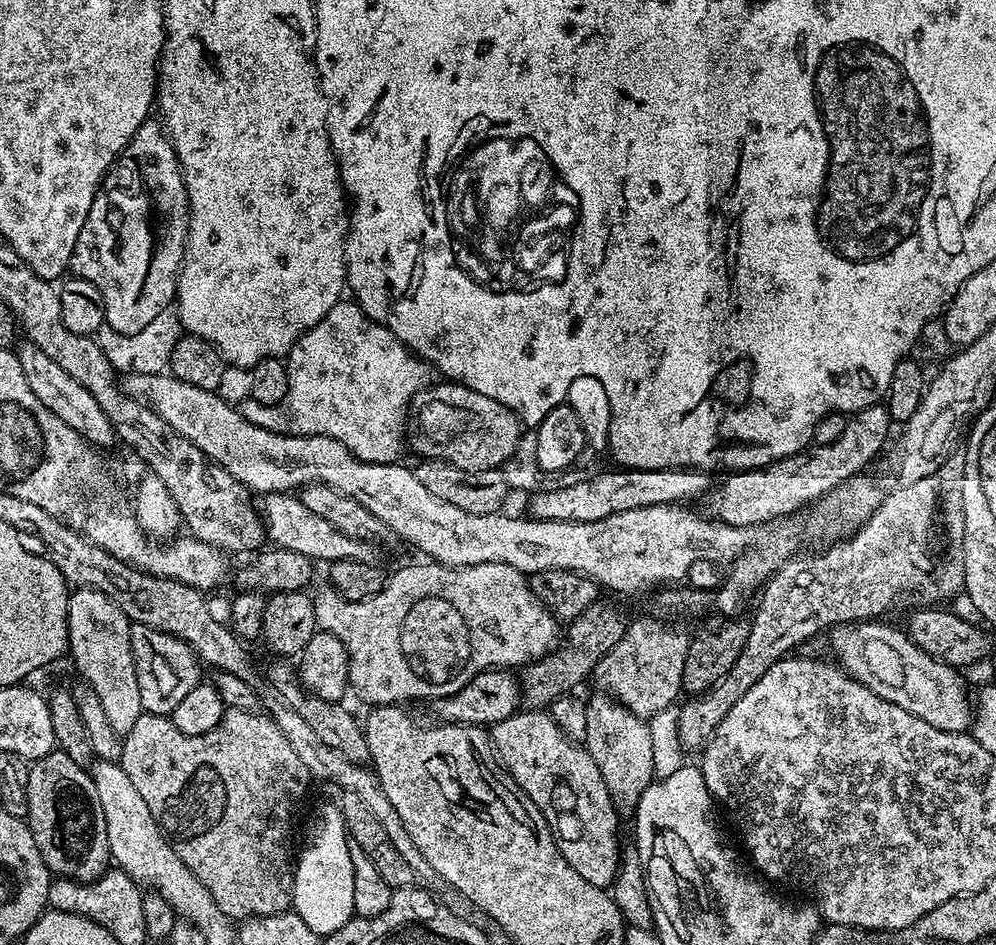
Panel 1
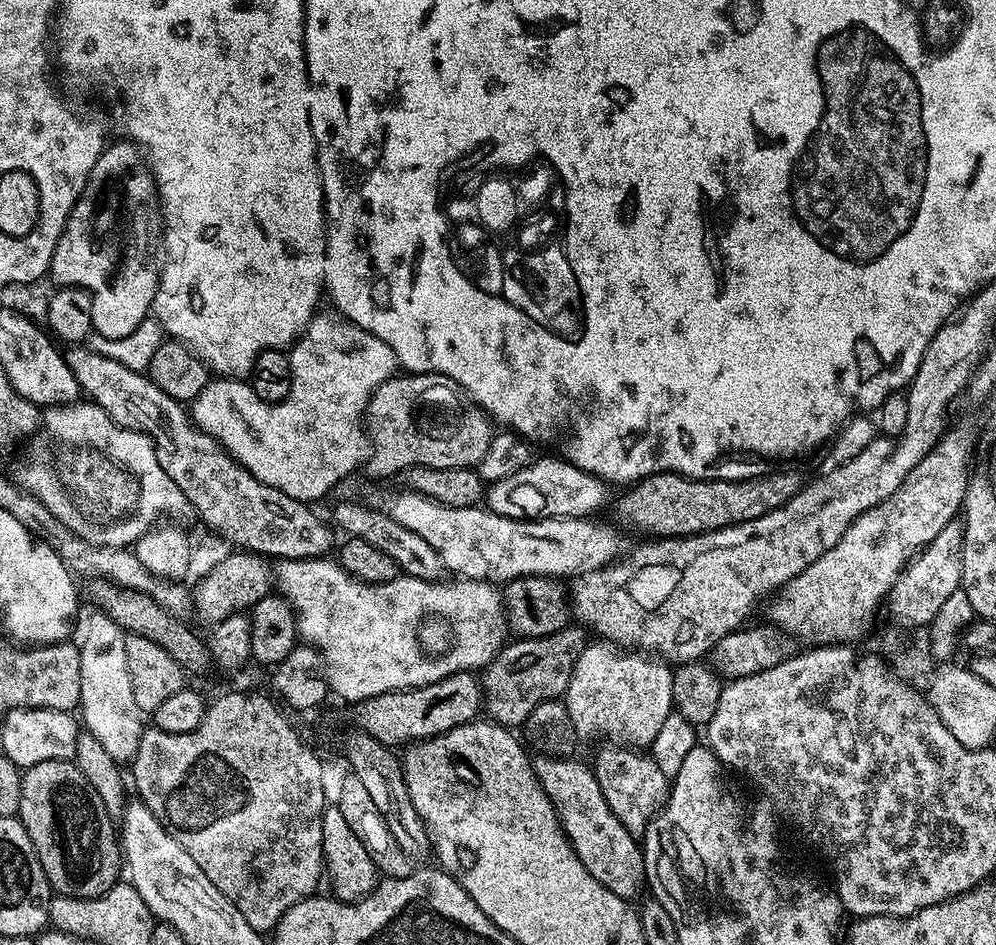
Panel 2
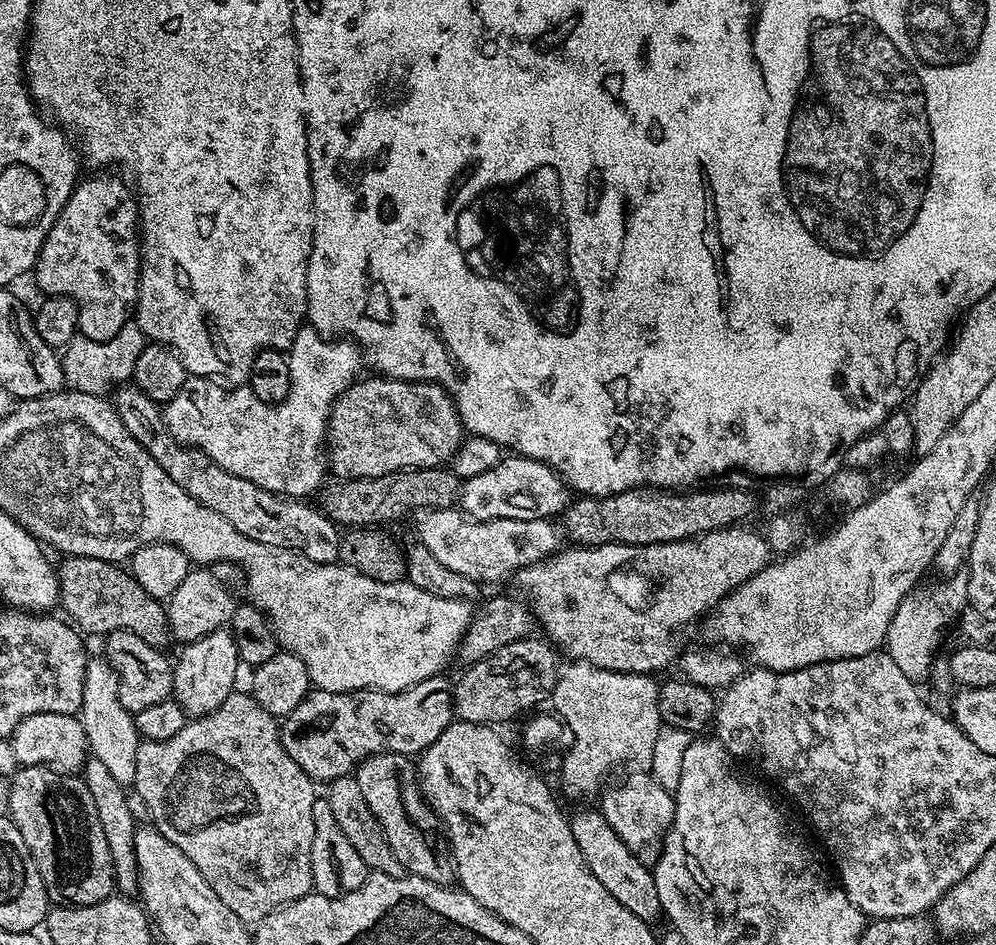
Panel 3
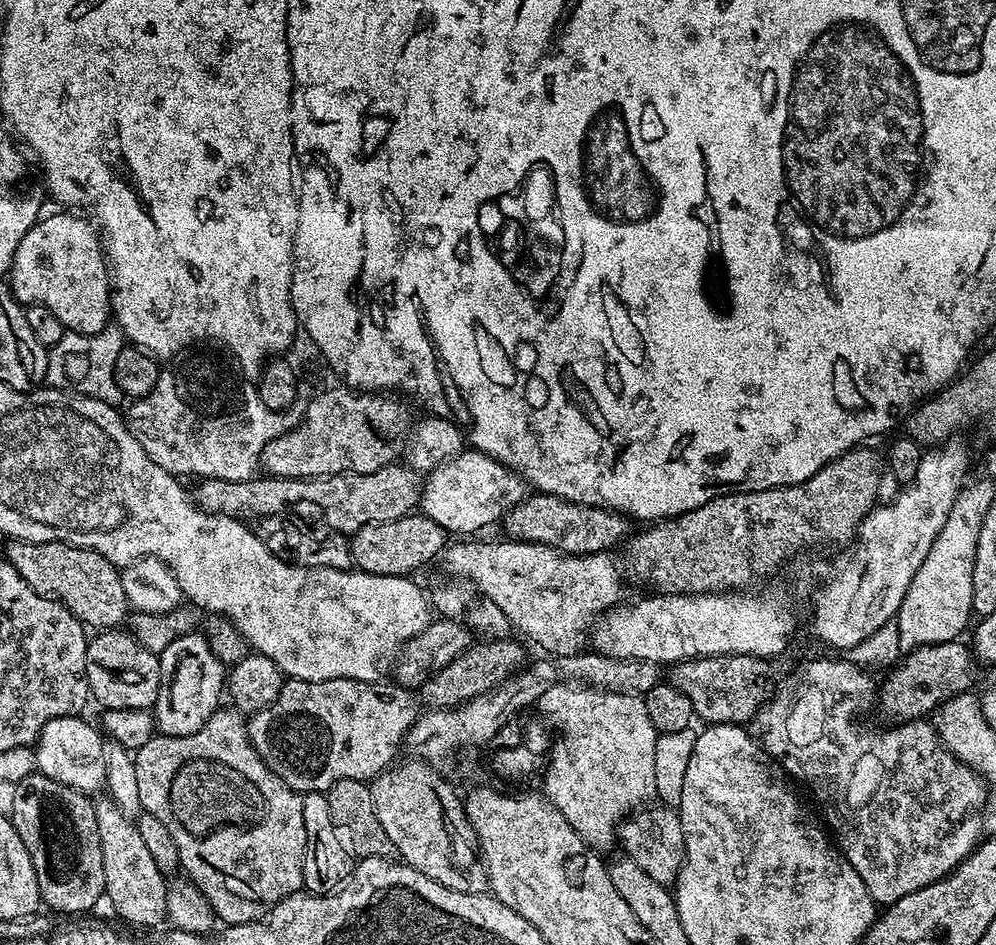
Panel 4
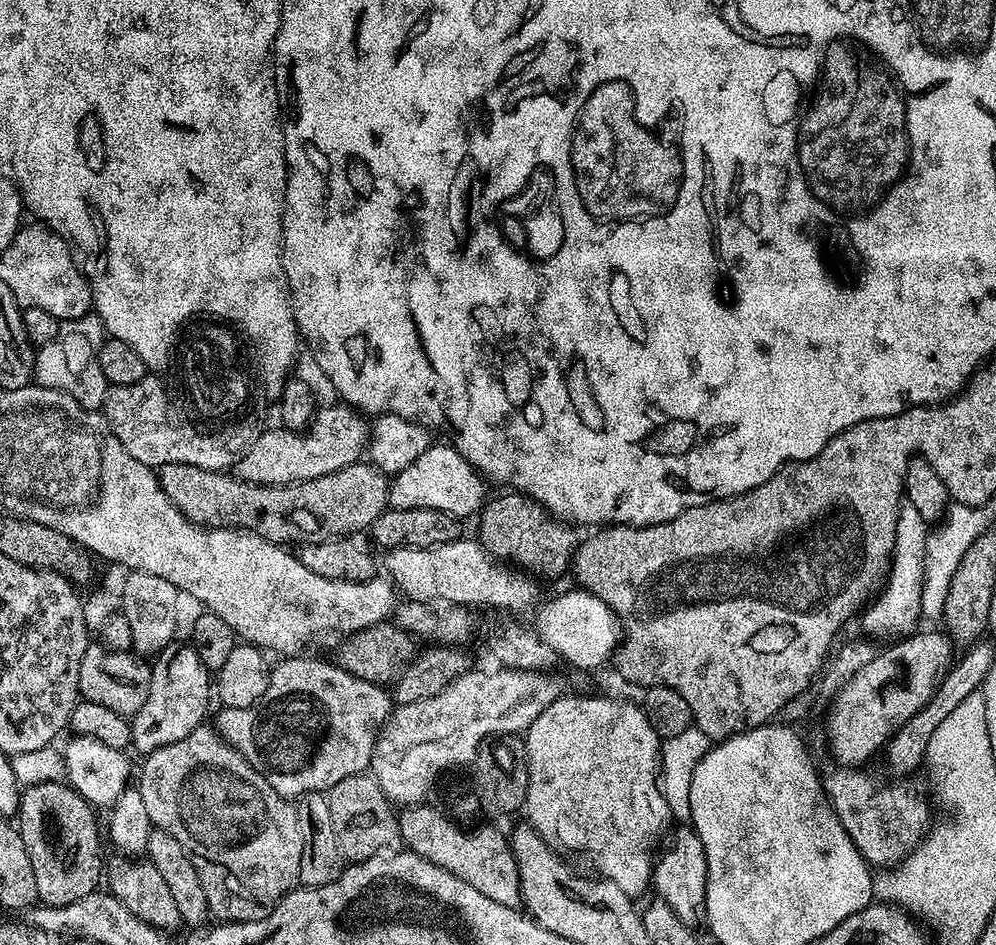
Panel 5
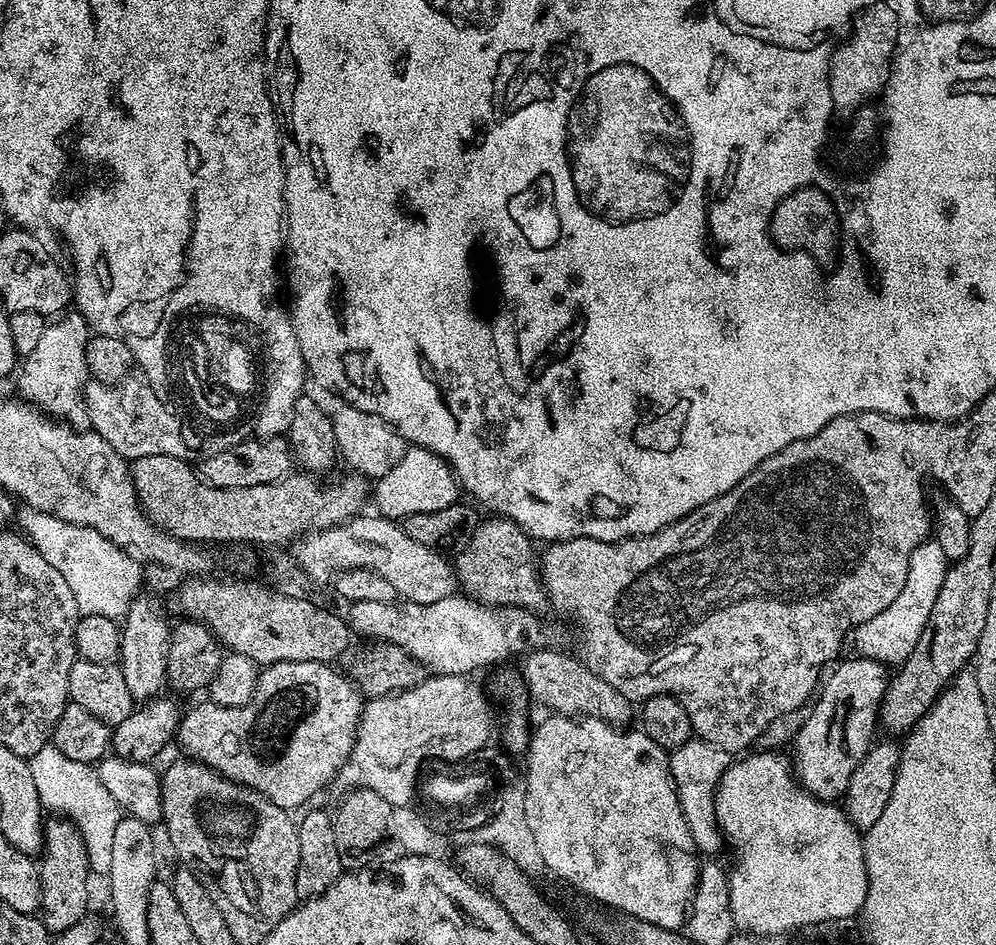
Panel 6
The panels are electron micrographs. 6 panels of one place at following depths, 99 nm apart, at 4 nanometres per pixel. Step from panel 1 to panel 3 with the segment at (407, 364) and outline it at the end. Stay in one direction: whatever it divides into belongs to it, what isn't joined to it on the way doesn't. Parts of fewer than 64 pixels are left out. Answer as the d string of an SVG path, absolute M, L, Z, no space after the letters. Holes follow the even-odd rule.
M304 326L296 335L295 344L287 349L286 355L292 385L288 397L280 404L262 402L248 386L236 386L231 389L233 392L227 392L219 388L224 387L219 383L200 382L194 388L197 398L177 395L163 405L162 415L172 439L185 448L201 448L211 460L222 466L222 470L254 482L265 493L279 494L284 498L306 498L302 496L310 495L316 487L319 489L325 483L324 471L330 463L329 457L324 457L329 412L333 401L356 376L358 350L349 339L325 338L315 328Z

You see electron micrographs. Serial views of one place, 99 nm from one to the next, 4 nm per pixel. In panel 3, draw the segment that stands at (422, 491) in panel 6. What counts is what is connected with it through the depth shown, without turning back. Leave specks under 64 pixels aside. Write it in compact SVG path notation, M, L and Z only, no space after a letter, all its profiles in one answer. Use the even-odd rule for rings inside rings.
M512 454L499 464L461 483L458 508L473 520L548 520L559 517L570 503L570 489L563 478L549 464ZM569 496L569 497L568 497Z

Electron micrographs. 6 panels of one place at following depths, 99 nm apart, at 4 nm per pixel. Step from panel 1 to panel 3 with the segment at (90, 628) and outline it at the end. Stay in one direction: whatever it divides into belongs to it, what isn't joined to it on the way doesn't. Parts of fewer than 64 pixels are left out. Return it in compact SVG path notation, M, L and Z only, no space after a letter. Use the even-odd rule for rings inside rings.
M89 659L78 719L88 739L91 757L101 760L118 783L125 786L135 785L136 763L142 737L136 729L133 713L128 712L120 701L120 680L107 659Z

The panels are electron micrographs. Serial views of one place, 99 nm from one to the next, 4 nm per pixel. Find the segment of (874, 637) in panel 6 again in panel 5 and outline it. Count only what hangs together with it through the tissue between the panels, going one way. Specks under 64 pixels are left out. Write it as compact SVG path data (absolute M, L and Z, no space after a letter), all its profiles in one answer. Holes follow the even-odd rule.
M905 503L900 509L900 517L896 523L896 540L892 543L890 567L887 569L888 585L885 586L884 593L877 598L876 604L872 605L864 616L864 628L870 635L896 638L901 634L911 633L917 627L915 624L918 623L920 615L923 564L929 533L930 524L923 520L914 506Z

